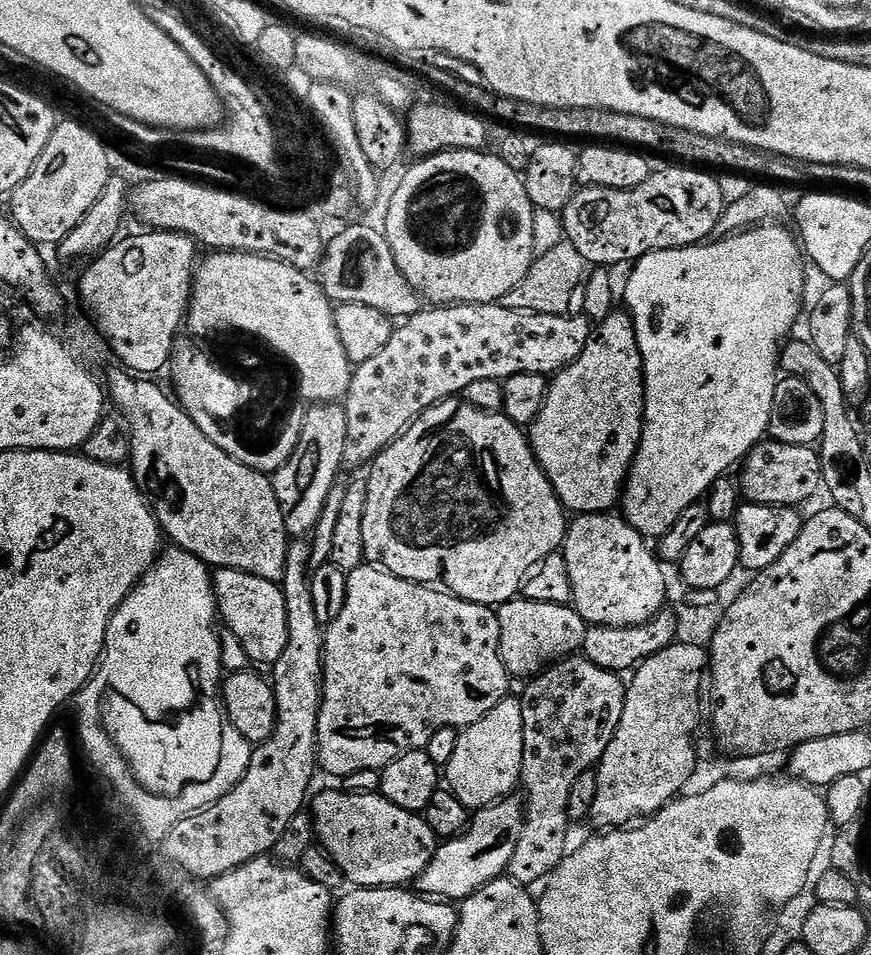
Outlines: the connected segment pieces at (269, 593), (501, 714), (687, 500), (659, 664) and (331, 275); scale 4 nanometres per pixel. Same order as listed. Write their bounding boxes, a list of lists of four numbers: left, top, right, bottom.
[[212,568,288,666],[446,698,523,810],[622,222,806,538],[590,642,710,826],[318,224,422,318]]

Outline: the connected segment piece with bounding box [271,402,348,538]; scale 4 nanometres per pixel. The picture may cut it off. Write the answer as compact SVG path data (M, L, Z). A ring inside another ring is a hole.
M339 403L318 404L309 407L309 412L302 416L302 434L296 443L294 454L271 477L278 506L282 506L282 517L289 537L304 538L316 531L318 518L326 506L330 490L338 482L336 476L340 468L345 467L346 450L346 414Z

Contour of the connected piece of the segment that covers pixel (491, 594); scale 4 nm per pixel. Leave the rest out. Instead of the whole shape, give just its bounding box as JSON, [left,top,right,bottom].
[362,398,570,606]

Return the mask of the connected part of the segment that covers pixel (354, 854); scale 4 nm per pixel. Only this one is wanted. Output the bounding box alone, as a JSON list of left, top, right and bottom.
[310,790,438,888]

